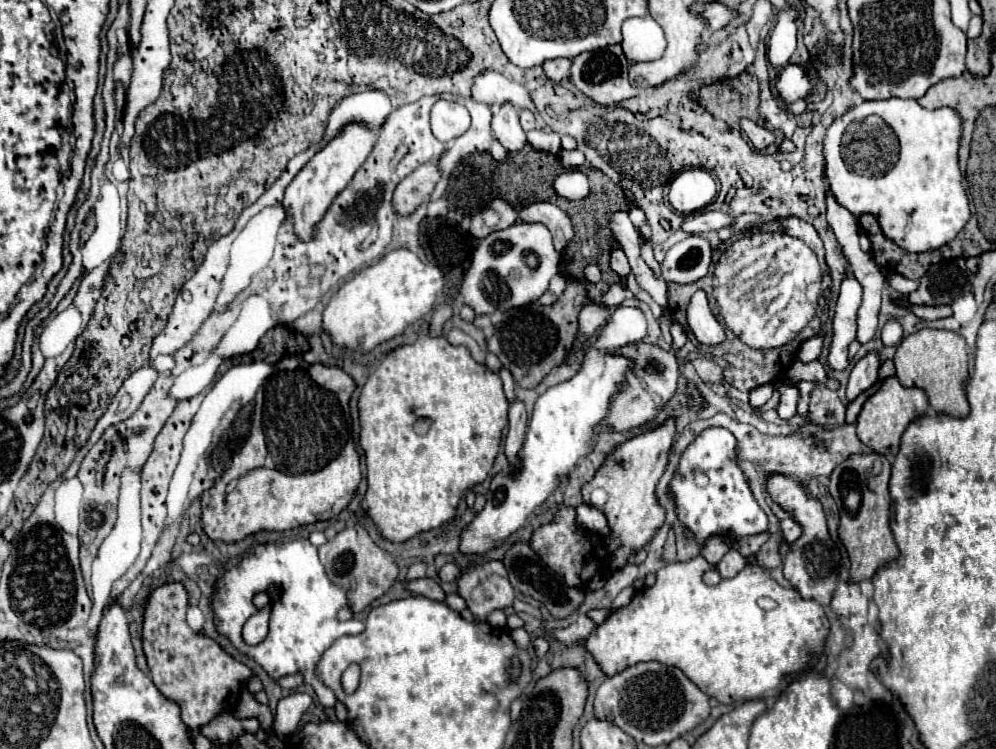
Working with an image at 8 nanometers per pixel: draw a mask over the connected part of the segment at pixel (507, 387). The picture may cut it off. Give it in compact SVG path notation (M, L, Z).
M503 367L501 368L499 372L499 376L503 383L503 389L504 389L505 396L507 400L509 401L509 403L511 404L512 401L514 401L515 399L515 394L514 394L515 381L513 379L513 376L509 372L509 370Z

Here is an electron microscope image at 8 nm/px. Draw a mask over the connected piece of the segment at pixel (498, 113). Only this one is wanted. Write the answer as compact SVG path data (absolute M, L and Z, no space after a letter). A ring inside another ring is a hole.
M503 104L493 114L493 132L509 152L519 152L527 144L527 136L519 124L519 112L511 104Z

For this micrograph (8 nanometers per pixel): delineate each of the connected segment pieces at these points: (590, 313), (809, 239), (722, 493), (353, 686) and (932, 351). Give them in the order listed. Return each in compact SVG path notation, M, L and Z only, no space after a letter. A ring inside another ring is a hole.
M593 304L587 306L579 312L579 334L577 334L577 344L583 344L585 340L589 340L597 328L607 320L607 316L611 314L609 308L603 308L601 304Z
M795 216L783 218L779 224L783 226L783 230L785 230L787 234L805 240L805 242L811 246L811 250L815 250L815 254L819 256L819 264L821 264L821 268L823 268L823 282L825 282L825 284L831 284L829 268L827 268L827 262L825 262L825 248L823 248L823 242L821 242L817 230L815 230L809 222L805 222L805 220L801 220L801 218L795 218Z
M705 428L681 454L677 472L669 482L675 514L681 526L699 542L709 536L723 536L729 542L767 530L767 514L757 504L749 480L739 468L739 448L735 436L725 428Z
M351 664L347 670L345 670L345 674L343 674L343 678L341 678L341 682L343 682L343 688L345 688L345 692L347 694L351 694L351 692L355 692L359 686L359 665Z
M919 330L903 338L893 362L899 382L905 388L917 386L925 390L933 412L947 414L951 418L965 418L969 414L969 402L965 394L965 382L969 380L969 356L963 336L947 330Z

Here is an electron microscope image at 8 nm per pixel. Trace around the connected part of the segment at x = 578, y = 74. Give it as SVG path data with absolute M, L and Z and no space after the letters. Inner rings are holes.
M615 44L611 48L605 50L595 50L595 52L583 52L579 56L573 58L573 66L571 66L571 80L573 84L587 94L591 100L595 100L597 104L603 106L611 106L611 104L619 104L625 98L637 96L633 90L637 90L635 86L629 84L627 78L629 72L629 60L625 58L621 44Z

